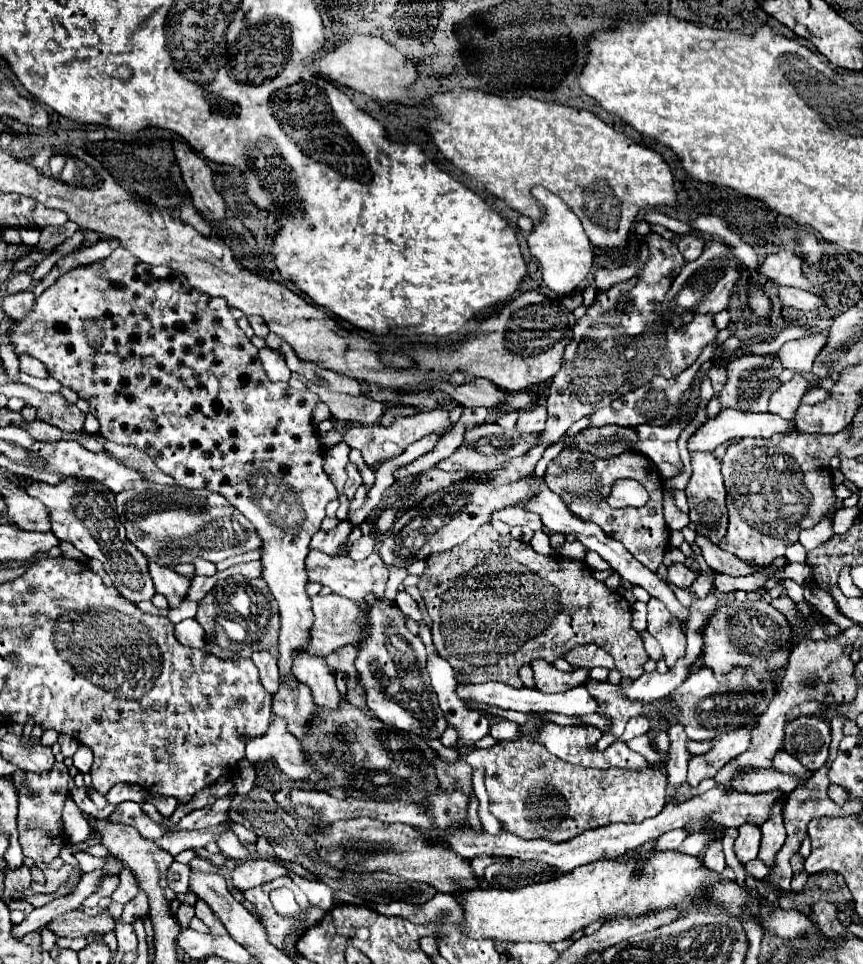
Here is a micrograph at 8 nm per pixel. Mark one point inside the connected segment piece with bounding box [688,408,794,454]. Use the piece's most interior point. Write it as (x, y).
(730, 423)

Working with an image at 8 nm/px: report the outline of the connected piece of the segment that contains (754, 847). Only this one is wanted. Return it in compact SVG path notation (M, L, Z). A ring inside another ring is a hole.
M744 824L740 828L740 836L734 842L734 854L742 864L748 864L758 856L758 844L760 844L760 828Z

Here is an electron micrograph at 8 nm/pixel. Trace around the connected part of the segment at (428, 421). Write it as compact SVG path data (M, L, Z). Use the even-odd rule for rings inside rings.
M430 410L430 412L420 412L420 414L408 416L408 418L396 418L394 424L390 424L390 426L380 426L380 424L374 424L374 426L352 426L344 434L344 442L350 448L360 450L364 460L366 460L366 464L370 468L374 468L374 466L378 466L384 460L400 456L406 450L406 446L410 446L412 442L416 442L416 440L420 440L420 438L424 438L428 434L450 432L452 426L454 426L454 422L450 422L448 410Z

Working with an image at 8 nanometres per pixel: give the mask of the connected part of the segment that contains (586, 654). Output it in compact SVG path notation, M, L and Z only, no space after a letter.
M596 644L580 646L580 648L572 650L572 652L568 652L566 660L574 668L588 668L588 670L596 668L596 666L602 666L602 668L608 668L608 670L614 668L614 658L606 650L596 646Z

